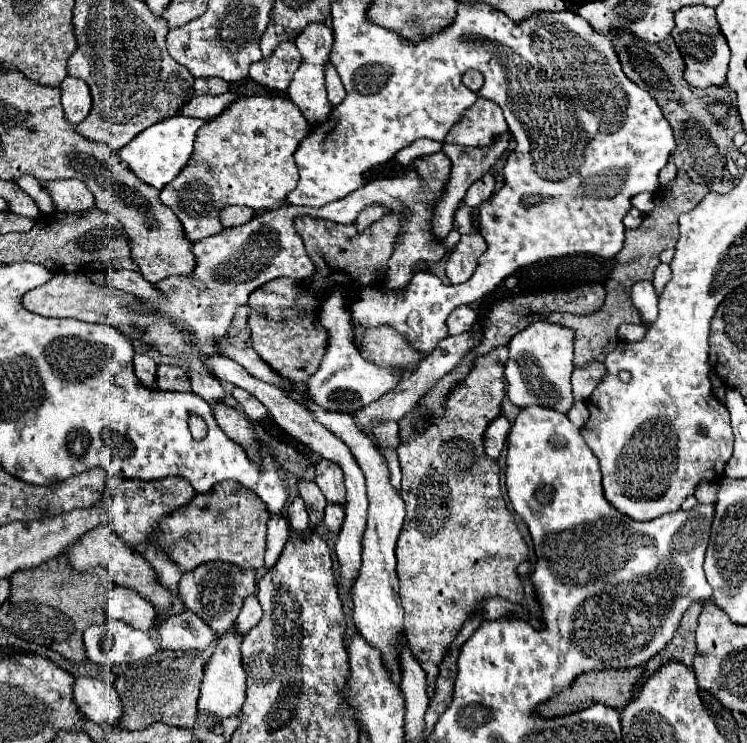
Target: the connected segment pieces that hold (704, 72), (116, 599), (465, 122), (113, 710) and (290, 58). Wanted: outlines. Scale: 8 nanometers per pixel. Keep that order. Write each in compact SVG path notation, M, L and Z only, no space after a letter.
M688 5L688 7L680 9L676 13L676 29L672 31L672 37L686 61L686 73L684 73L686 81L690 81L694 87L722 85L726 81L730 49L728 49L724 33L720 31L714 7Z
M114 585L108 591L104 609L106 609L107 618L126 621L136 629L148 631L150 627L154 627L154 619L156 619L154 609L148 605L148 601L140 593L132 589Z
M480 97L462 117L460 123L456 123L448 135L446 135L446 143L456 143L462 147L490 147L498 137L502 137L508 131L506 121L502 117L502 111L498 109L498 105L494 101L488 101L484 97Z
M76 677L76 683L72 687L72 701L76 701L76 709L86 719L102 727L120 719L122 713L118 693L94 677Z
M282 41L272 57L264 57L250 65L250 77L268 89L286 91L300 63L302 55L294 41Z

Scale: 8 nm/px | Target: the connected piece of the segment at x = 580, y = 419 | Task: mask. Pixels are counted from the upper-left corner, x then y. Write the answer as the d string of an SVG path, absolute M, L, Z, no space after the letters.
M576 401L576 405L566 415L576 427L582 427L586 423L586 419L588 419L588 409L586 409L584 401Z

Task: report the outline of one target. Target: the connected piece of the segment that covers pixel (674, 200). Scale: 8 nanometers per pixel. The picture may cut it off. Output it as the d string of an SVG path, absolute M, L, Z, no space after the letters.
M678 169L676 179L672 179L670 183L662 185L656 191L654 209L648 215L644 215L640 227L634 231L626 231L624 249L616 255L614 271L610 275L610 281L606 283L606 303L602 305L602 309L594 315L584 315L584 317L576 317L570 313L558 313L558 311L546 317L548 323L556 323L556 325L562 325L574 331L574 367L584 367L590 361L604 363L606 355L618 345L618 337L616 337L618 325L642 323L640 311L634 307L630 299L630 287L636 281L652 279L654 269L660 265L660 259L658 259L660 253L664 249L672 249L678 241L678 217L686 211L692 211L706 197L706 193L708 193L706 185L694 183L684 171Z

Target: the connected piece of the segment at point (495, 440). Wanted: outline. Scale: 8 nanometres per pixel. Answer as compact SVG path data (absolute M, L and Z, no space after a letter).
M504 415L496 417L488 427L486 427L486 433L484 433L484 455L488 455L490 459L498 459L500 457L500 451L504 447L504 441L508 437L508 429L510 429L510 423Z

